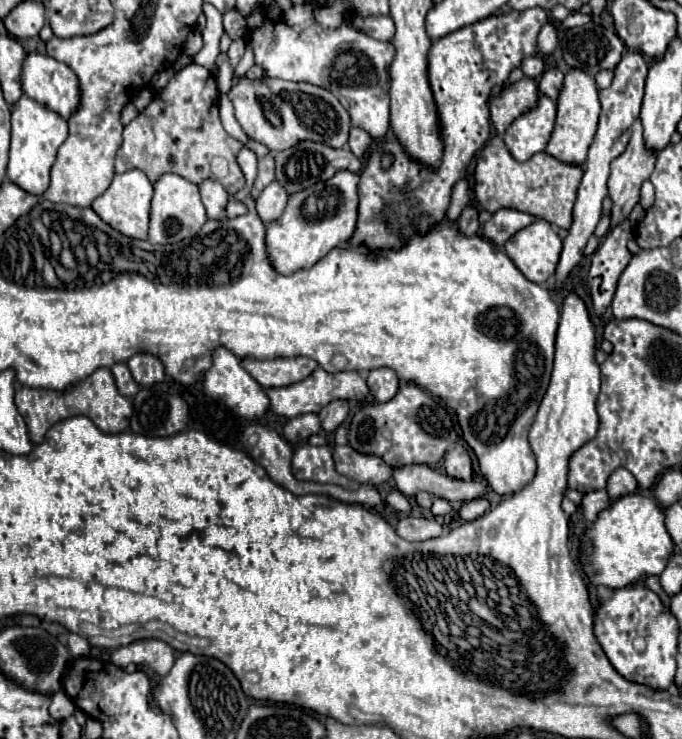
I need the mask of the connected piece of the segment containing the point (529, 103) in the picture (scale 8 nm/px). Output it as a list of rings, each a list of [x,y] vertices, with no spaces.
[[[523,75],[523,79],[507,85],[497,97],[489,101],[489,113],[497,133],[503,135],[513,119],[535,109],[537,103],[539,103],[537,79]]]

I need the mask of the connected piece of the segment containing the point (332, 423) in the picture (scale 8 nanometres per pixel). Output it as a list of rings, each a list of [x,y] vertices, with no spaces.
[[[335,399],[331,401],[329,405],[325,405],[319,413],[321,417],[321,425],[325,431],[333,431],[339,423],[343,423],[343,419],[347,417],[349,413],[349,401],[343,401],[343,399]]]

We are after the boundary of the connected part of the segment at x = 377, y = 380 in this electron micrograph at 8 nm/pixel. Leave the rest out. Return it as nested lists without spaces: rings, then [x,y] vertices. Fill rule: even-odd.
[[[379,367],[379,369],[371,369],[367,373],[367,385],[369,385],[369,391],[373,393],[373,397],[377,401],[385,403],[385,399],[393,399],[393,395],[397,393],[399,379],[393,369]]]

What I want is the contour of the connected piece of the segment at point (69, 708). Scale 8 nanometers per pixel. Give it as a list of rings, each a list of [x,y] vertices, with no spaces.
[[[61,691],[61,695],[53,695],[51,697],[51,705],[49,705],[49,715],[57,721],[65,719],[65,715],[71,715],[75,711],[73,701]]]

